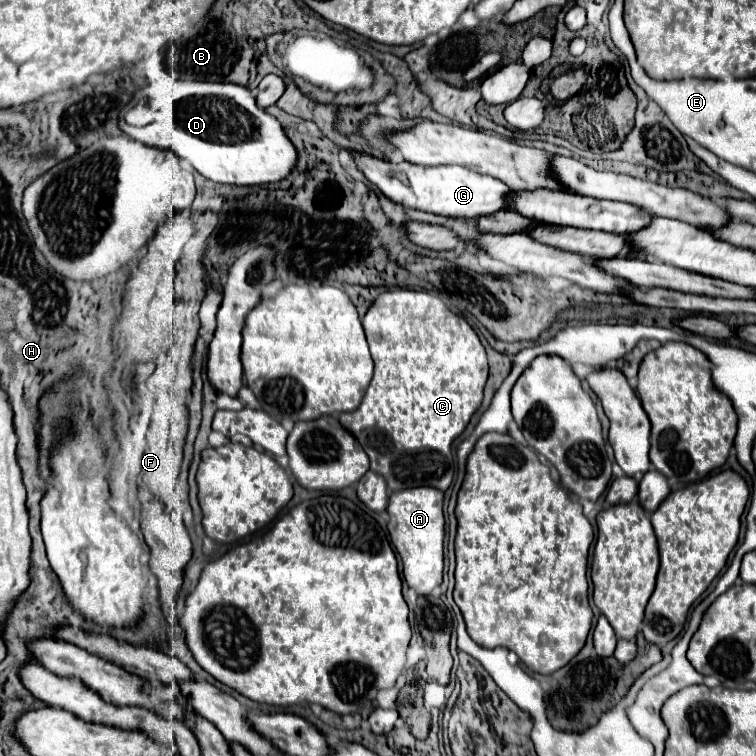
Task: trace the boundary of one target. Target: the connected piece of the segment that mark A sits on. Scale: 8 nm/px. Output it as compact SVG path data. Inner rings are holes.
M416 486L394 492L388 504L388 530L392 544L402 558L402 572L410 588L420 596L428 596L442 584L444 570L444 494L436 488Z

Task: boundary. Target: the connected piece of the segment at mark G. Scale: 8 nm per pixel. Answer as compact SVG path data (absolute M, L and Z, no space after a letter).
M346 148L346 152L352 156L356 168L392 202L412 208L412 210L422 210L422 212L432 212L438 216L460 216L460 218L476 218L476 216L486 216L498 210L506 210L506 198L510 196L510 188L486 174L478 174L460 166L418 166L410 162L386 162L380 160L368 152L358 152L352 148Z

